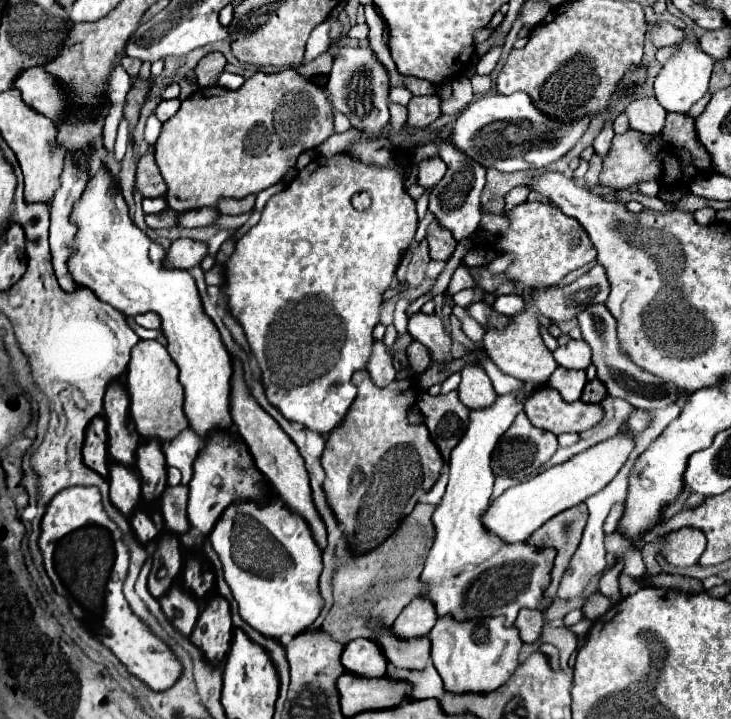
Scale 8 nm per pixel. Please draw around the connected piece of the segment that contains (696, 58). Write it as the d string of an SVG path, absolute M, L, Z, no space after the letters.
M683 38L675 44L675 54L661 66L655 78L655 98L667 112L689 112L689 108L703 98L709 86L709 76L713 70L713 58L699 48L697 38Z

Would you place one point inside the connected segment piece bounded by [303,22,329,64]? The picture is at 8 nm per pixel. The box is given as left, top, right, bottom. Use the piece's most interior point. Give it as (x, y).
(318, 41)

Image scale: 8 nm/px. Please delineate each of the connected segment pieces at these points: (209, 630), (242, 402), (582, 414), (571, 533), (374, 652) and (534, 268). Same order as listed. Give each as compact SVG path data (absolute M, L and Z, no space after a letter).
M215 594L207 600L191 634L191 642L205 652L207 660L221 662L229 650L231 636L233 622L229 602L221 594Z
M233 358L233 378L231 378L231 400L229 400L229 410L231 410L231 418L235 424L237 434L245 440L245 444L249 446L249 452L255 460L255 466L267 476L271 488L277 492L279 500L295 514L299 514L311 528L311 534L317 542L317 546L321 550L327 548L327 528L325 522L321 518L321 514L315 508L313 502L313 492L311 492L311 484L309 484L309 472L305 468L303 458L299 456L295 444L291 444L291 438L279 428L279 424L255 402L255 398L251 396L251 390L245 382L243 376L243 366L239 358Z
M539 386L525 404L525 414L531 424L553 434L585 432L599 424L605 416L601 404L587 404L583 400L565 402L555 388Z
M585 502L577 504L575 508L569 508L567 512L561 512L559 516L547 520L547 524L543 524L543 528L539 528L527 542L539 546L539 548L549 548L553 546L557 550L557 558L555 558L555 566L551 572L551 588L547 590L547 594L553 598L555 590L559 586L559 576L565 572L569 558L573 556L575 548L579 546L583 528L587 524L587 506Z
M355 638L351 640L343 650L343 666L347 672L363 674L363 676L383 676L387 668L387 658L383 656L383 650L367 638Z
M523 202L507 212L507 220L509 228L497 234L493 242L475 242L473 248L483 246L497 254L511 254L513 262L505 270L505 278L515 284L521 282L529 290L557 286L569 272L589 264L597 256L585 228L575 218L563 216L551 202Z

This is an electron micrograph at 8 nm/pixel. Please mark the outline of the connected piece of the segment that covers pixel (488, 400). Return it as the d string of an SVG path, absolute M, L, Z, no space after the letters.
M469 364L461 370L461 384L459 384L459 398L471 410L481 410L493 406L497 400L497 392L487 376L487 372L479 364Z

